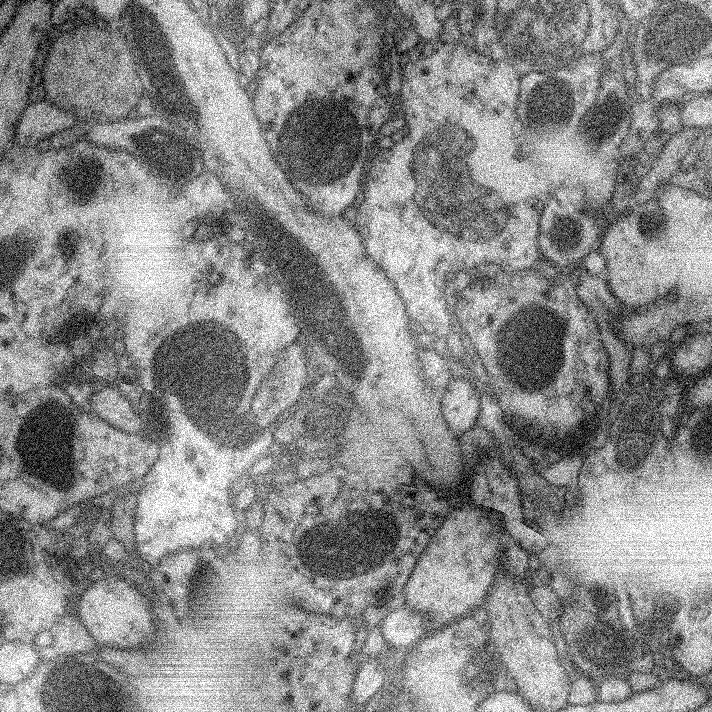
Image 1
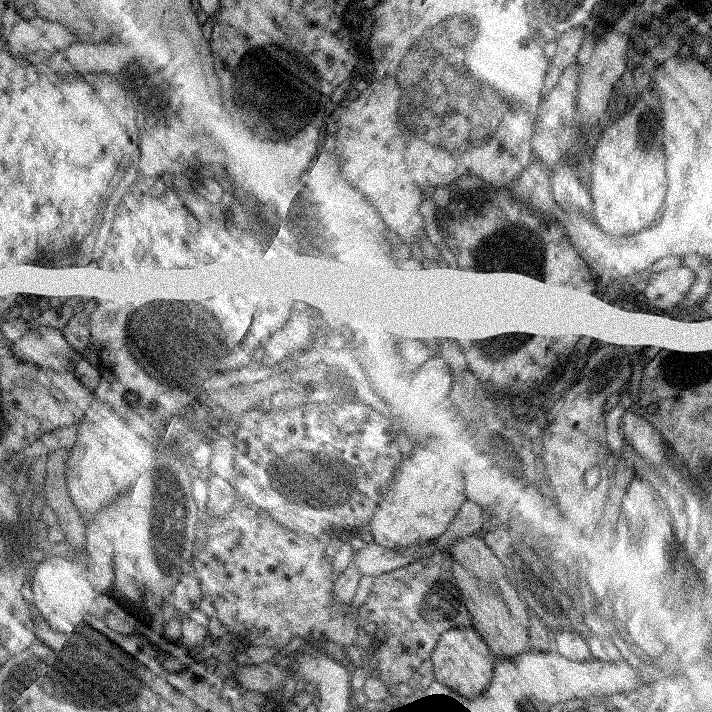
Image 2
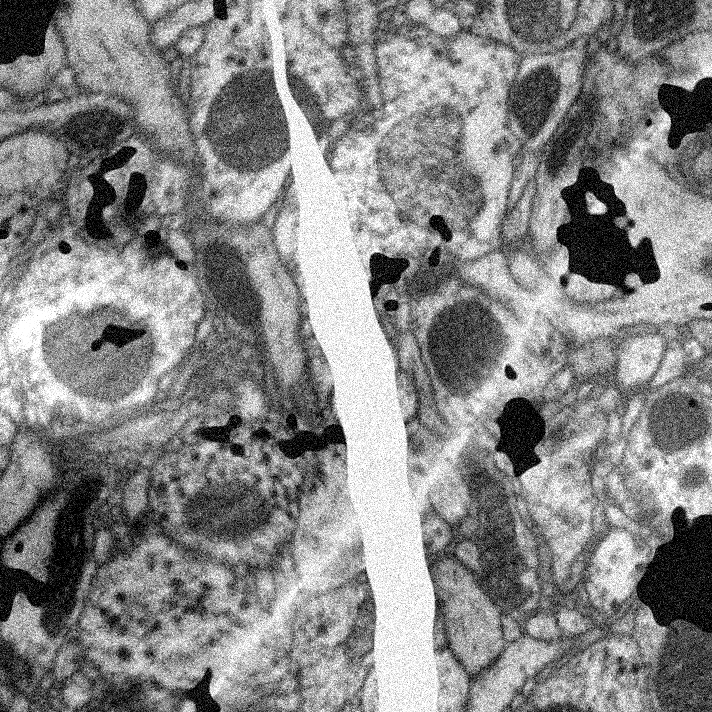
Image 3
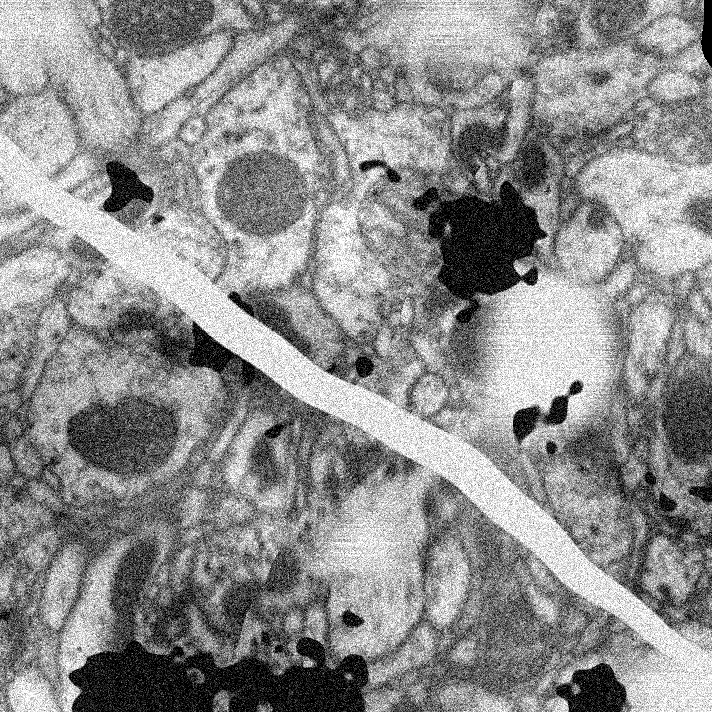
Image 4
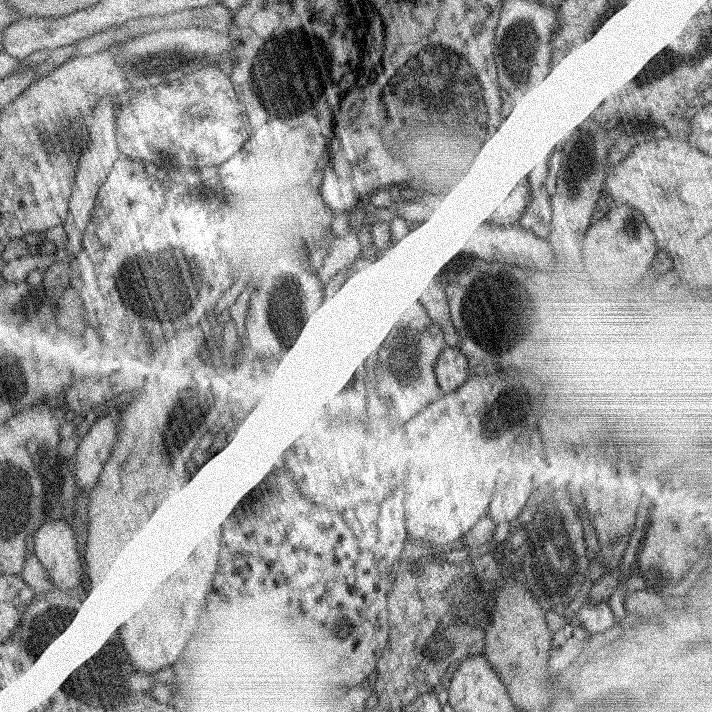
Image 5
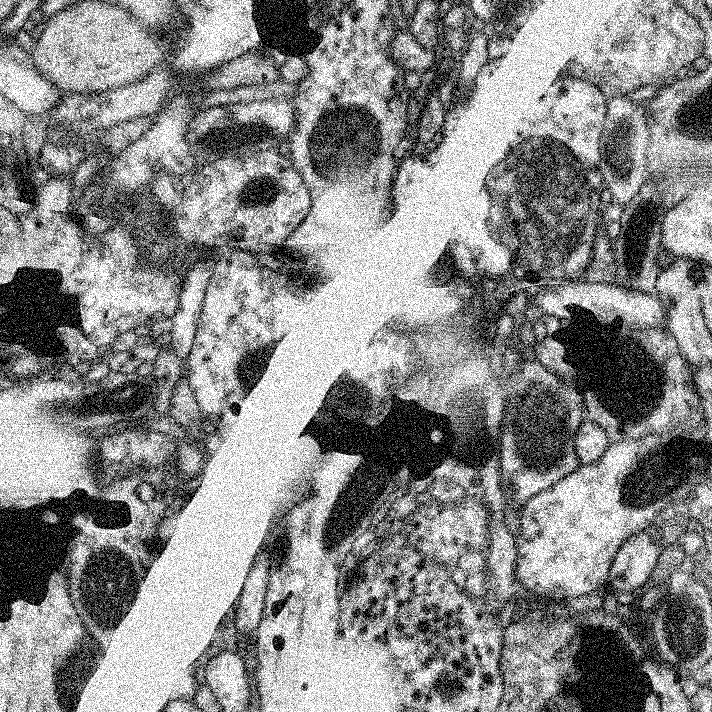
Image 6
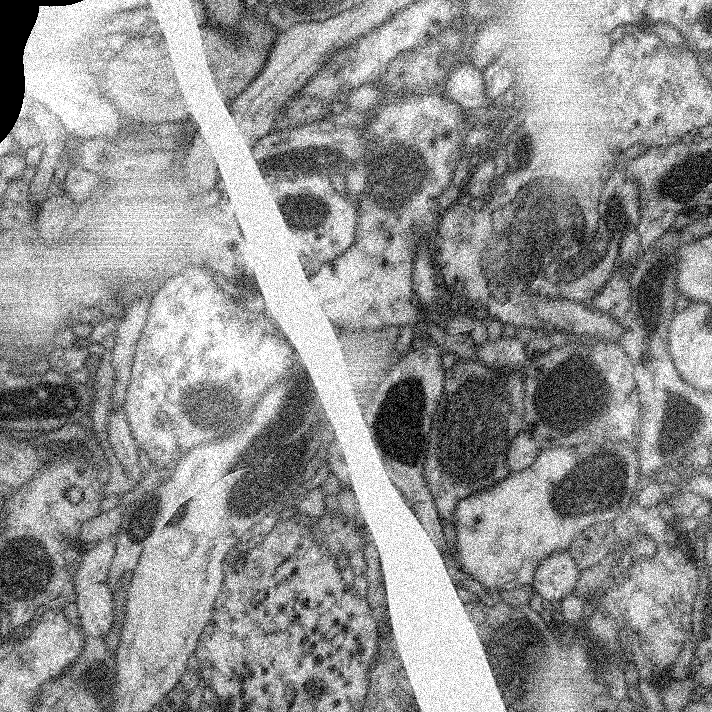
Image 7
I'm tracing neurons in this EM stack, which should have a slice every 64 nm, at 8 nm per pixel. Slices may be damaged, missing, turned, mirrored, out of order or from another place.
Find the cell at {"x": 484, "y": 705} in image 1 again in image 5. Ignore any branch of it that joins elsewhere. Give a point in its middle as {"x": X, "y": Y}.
{"x": 479, "y": 695}

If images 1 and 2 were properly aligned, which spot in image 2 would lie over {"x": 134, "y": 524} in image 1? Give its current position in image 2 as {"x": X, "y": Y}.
{"x": 68, "y": 478}

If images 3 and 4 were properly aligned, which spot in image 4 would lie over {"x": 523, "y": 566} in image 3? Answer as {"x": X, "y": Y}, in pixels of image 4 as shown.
{"x": 541, "y": 625}

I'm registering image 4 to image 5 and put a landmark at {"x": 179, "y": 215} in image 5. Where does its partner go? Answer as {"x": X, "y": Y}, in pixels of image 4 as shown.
{"x": 139, "y": 372}

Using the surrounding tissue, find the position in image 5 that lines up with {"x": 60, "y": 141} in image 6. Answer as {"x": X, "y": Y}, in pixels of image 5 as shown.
{"x": 14, "y": 56}

